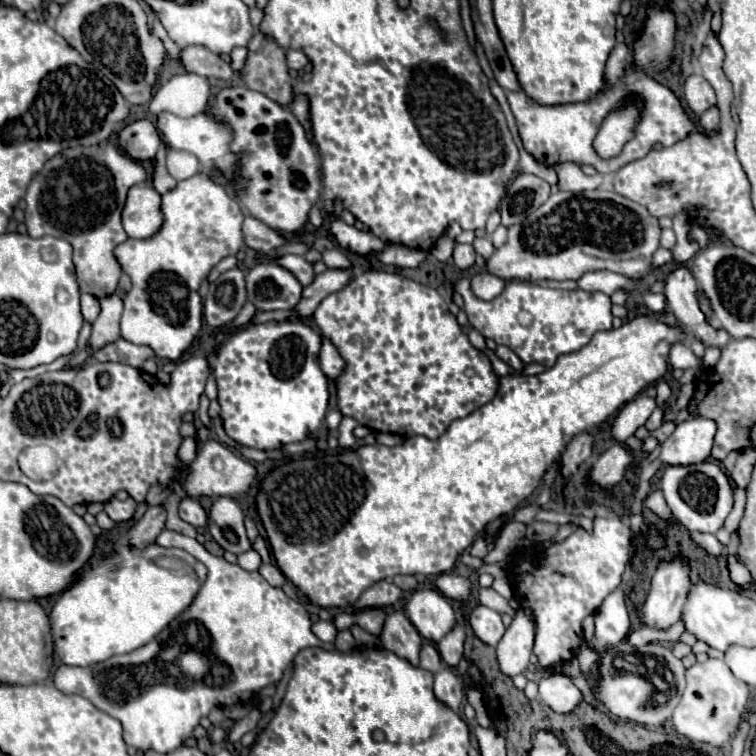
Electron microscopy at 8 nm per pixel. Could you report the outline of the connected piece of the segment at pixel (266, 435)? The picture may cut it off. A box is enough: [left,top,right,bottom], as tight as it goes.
[207,320,329,452]

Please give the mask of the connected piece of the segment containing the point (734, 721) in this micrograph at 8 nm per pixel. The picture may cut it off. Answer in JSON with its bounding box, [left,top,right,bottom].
[671,658,749,748]

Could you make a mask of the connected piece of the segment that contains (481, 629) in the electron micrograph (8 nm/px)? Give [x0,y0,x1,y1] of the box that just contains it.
[469,606,505,646]

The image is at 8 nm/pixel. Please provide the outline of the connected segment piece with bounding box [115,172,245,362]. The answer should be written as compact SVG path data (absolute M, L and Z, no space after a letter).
M199 172L191 176L189 180L183 180L177 184L175 190L163 194L163 204L161 210L165 214L165 222L161 230L147 238L147 240L133 240L129 238L127 242L119 244L115 248L115 256L123 268L123 272L129 274L133 286L123 298L125 310L121 316L121 338L133 342L133 344L145 344L153 348L153 352L159 358L167 360L179 360L181 354L191 346L195 334L201 328L201 296L199 296L199 286L203 278L211 272L211 268L225 256L237 254L239 248L243 246L243 236L241 236L241 224L245 214L241 212L237 198L231 196L221 184L217 184L209 174Z

